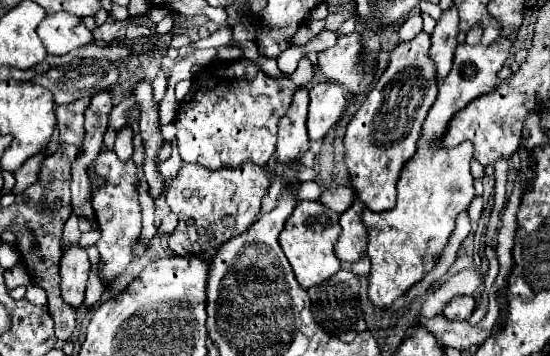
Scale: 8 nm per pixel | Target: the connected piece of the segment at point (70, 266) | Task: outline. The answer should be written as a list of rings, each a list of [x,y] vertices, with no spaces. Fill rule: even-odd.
[[[79,244],[63,248],[63,258],[61,258],[61,298],[71,308],[79,308],[83,304],[89,266],[91,264],[89,264],[89,258],[87,258],[87,252]]]

